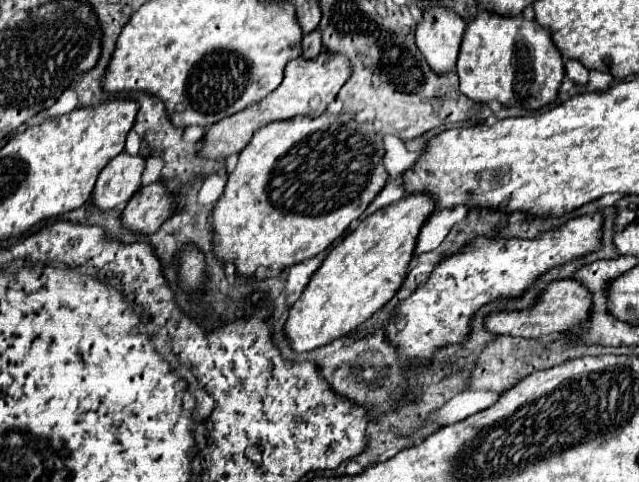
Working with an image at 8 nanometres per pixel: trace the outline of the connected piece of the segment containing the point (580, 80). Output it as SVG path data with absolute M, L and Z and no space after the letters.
M567 60L567 62L565 62L565 72L567 72L567 76L569 76L575 84L587 86L587 82L589 82L589 70L587 70L581 62L577 62L577 60Z

